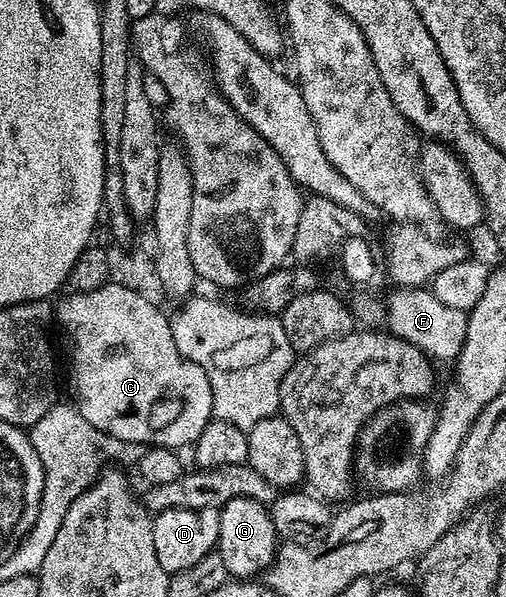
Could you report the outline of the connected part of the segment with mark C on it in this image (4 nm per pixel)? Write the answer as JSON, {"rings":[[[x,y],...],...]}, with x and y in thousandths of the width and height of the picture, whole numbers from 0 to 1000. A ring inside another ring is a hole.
{"rings":[[[219,472],[209,474],[198,484],[186,484],[178,491],[146,489],[140,494],[113,511],[111,529],[117,541],[121,543],[123,539],[125,546],[134,549],[142,576],[142,637],[150,660],[150,668],[146,670],[160,695],[194,722],[202,722],[225,735],[269,742],[279,747],[306,745],[350,754],[364,752],[364,747],[368,750],[377,749],[421,698],[423,672],[417,660],[417,640],[409,633],[409,625],[387,606],[362,600],[354,585],[348,583],[334,528],[330,526],[328,529],[318,514],[296,509],[296,506],[291,506],[275,492],[245,477]]]}

